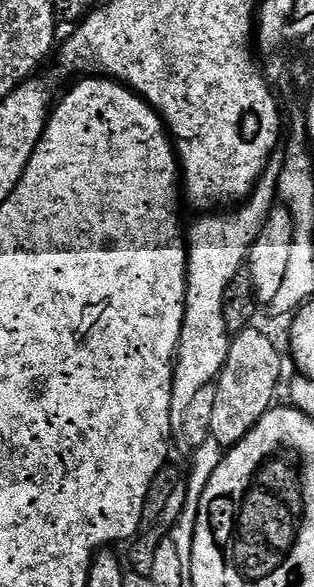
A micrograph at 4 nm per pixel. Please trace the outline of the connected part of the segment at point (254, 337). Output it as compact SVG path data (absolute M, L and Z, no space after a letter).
M257 328L243 330L228 343L226 364L214 385L214 416L210 419L211 441L227 448L237 446L258 424L267 410L272 409L276 394L276 381L280 378L280 354L276 346Z

